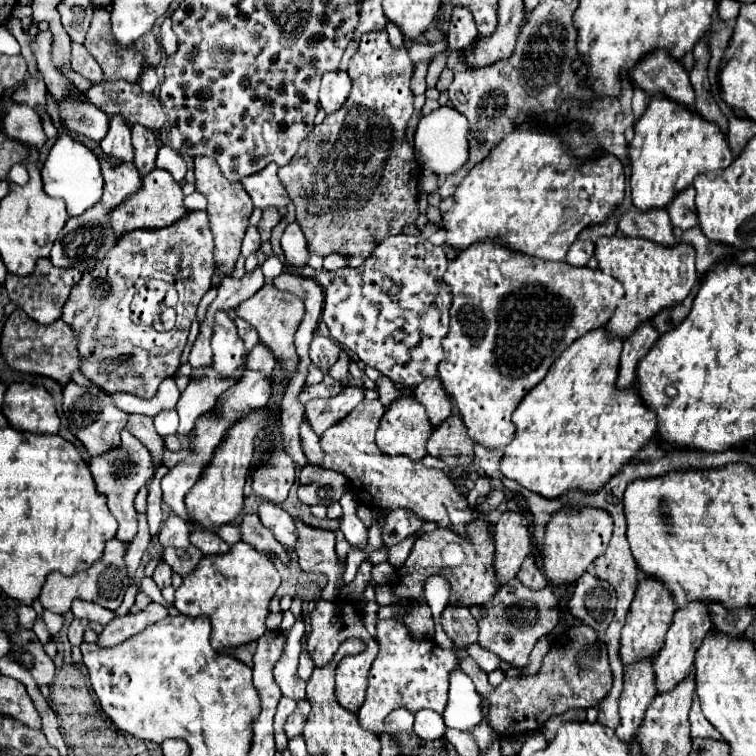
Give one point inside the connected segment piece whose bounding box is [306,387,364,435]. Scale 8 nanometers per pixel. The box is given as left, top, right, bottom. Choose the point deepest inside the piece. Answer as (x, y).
(321, 413)

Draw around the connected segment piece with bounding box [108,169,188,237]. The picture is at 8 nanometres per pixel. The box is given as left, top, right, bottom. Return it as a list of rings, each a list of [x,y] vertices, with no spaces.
[[[154,169],[148,175],[142,177],[142,185],[140,189],[130,195],[124,203],[120,203],[118,207],[114,207],[108,215],[110,219],[110,227],[114,231],[114,235],[126,235],[134,229],[162,229],[168,227],[172,223],[176,223],[176,219],[180,219],[182,215],[186,215],[186,207],[182,203],[184,193],[182,187],[174,181],[174,177],[164,171],[164,169]]]

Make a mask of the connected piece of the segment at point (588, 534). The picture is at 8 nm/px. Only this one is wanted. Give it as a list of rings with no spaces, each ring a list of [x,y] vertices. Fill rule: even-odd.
[[[582,507],[582,509],[560,509],[552,513],[546,535],[542,543],[542,569],[552,585],[566,585],[574,583],[588,565],[604,553],[612,539],[612,515],[604,509]]]

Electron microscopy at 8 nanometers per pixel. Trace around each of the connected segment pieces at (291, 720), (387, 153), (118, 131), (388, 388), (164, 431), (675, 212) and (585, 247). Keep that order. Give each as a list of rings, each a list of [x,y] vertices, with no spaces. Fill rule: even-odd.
[[[306,699],[298,701],[298,707],[294,709],[294,713],[288,717],[288,721],[284,725],[284,733],[286,733],[288,739],[294,739],[294,737],[298,737],[302,733],[308,713],[310,713],[310,703]]]
[[[386,31],[362,35],[358,51],[348,65],[352,91],[346,103],[338,111],[326,115],[320,125],[314,125],[308,137],[300,143],[292,161],[278,169],[278,177],[296,205],[296,221],[308,241],[308,253],[316,253],[320,257],[338,253],[366,261],[384,237],[402,233],[406,225],[416,223],[420,165],[414,161],[414,151],[408,147],[404,135],[406,123],[414,113],[414,95],[410,91],[412,73],[414,65],[410,63],[406,49],[394,49],[388,43]]]
[[[116,113],[110,117],[110,131],[104,137],[104,141],[100,141],[100,147],[108,157],[116,157],[120,161],[134,159],[134,151],[130,143],[130,123],[126,121],[124,115]]]
[[[382,377],[378,383],[376,383],[376,391],[380,393],[380,401],[384,403],[384,407],[388,407],[388,403],[392,403],[394,399],[400,397],[400,391],[394,387],[392,381],[388,381],[388,377]]]
[[[176,407],[168,409],[168,411],[160,411],[160,415],[154,417],[154,427],[156,427],[156,431],[162,437],[174,435],[178,431],[178,413],[176,413]]]
[[[686,187],[684,191],[680,191],[668,205],[666,205],[666,211],[670,215],[670,221],[674,227],[686,231],[694,225],[698,225],[698,217],[694,215],[696,211],[696,205],[694,205],[694,197],[696,197],[696,191],[694,187]]]
[[[576,239],[574,243],[572,243],[572,247],[568,249],[568,255],[566,255],[566,261],[568,263],[572,263],[572,265],[586,265],[588,263],[588,259],[594,255],[594,243],[590,241],[590,239],[586,239],[586,241],[582,241],[582,239]]]

